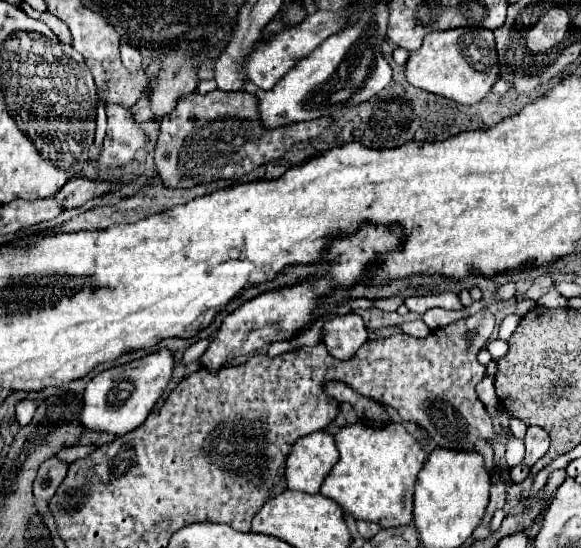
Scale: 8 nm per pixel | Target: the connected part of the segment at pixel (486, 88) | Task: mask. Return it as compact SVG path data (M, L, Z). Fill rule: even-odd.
M462 28L426 34L422 46L406 62L406 80L426 92L440 94L460 104L480 102L500 78L494 34L486 28Z

